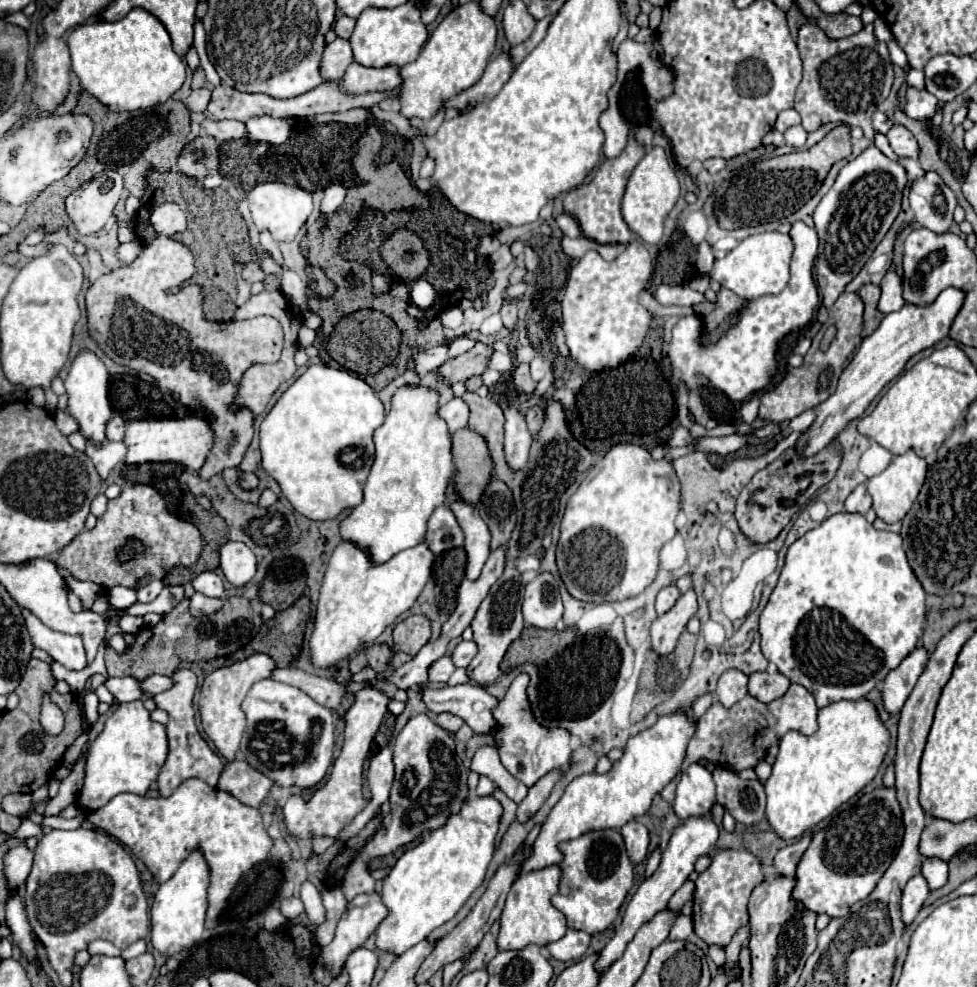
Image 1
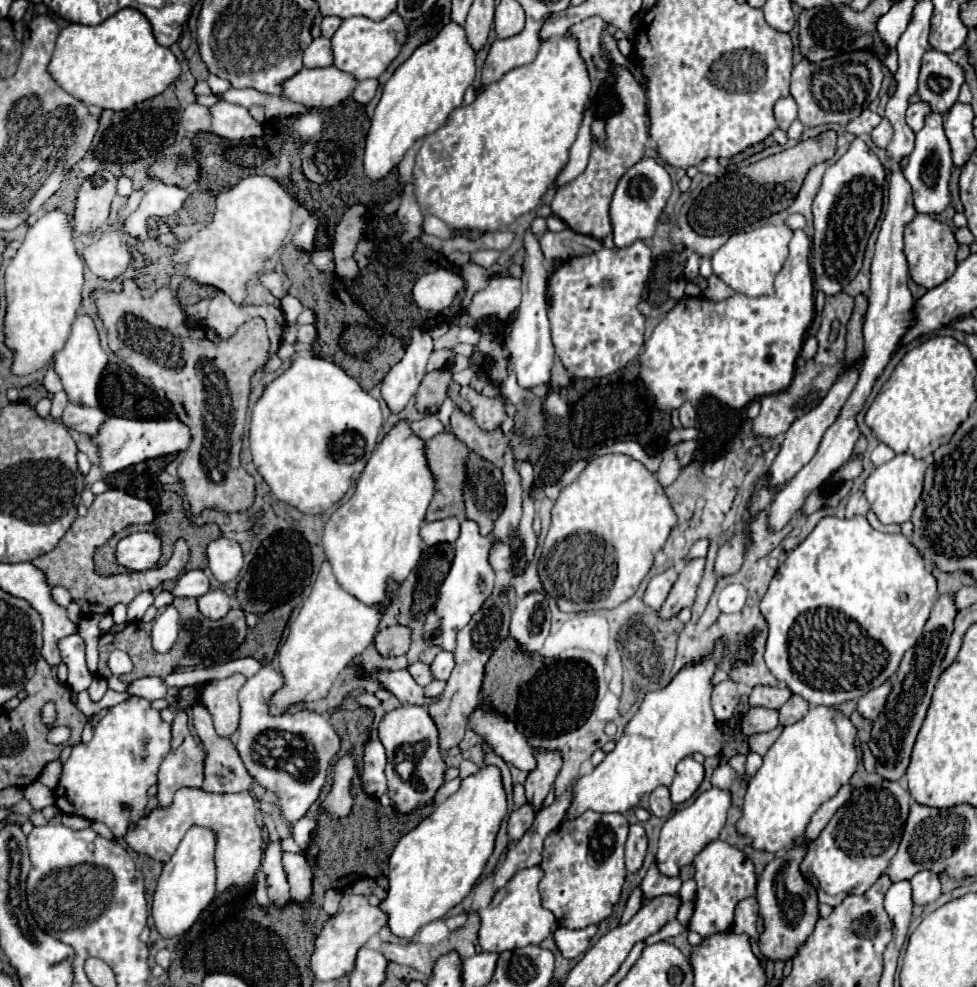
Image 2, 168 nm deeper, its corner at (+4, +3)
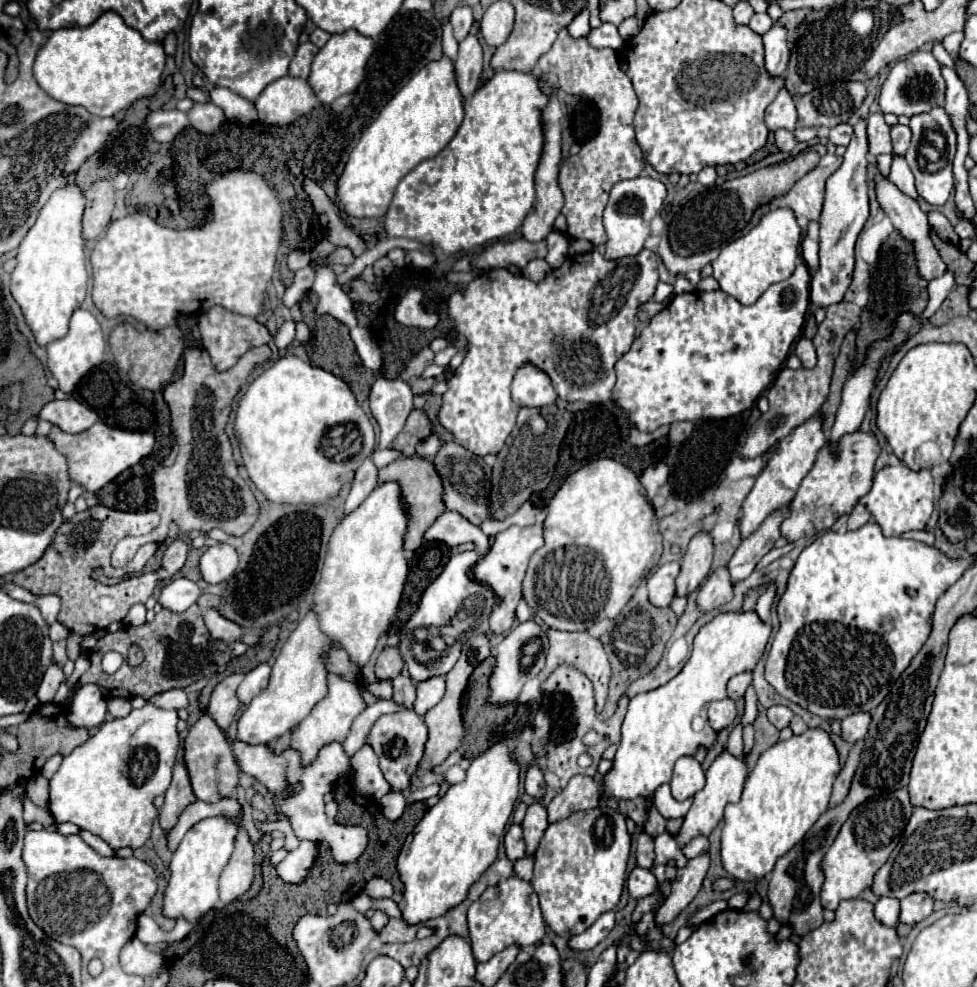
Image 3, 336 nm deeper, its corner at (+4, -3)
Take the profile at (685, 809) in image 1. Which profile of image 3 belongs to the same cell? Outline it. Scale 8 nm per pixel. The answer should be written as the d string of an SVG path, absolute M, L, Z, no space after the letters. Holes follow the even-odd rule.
M684 756L676 762L674 766L674 776L672 776L672 796L676 800L686 800L694 796L700 788L704 788L704 770L700 768L698 760L692 756Z

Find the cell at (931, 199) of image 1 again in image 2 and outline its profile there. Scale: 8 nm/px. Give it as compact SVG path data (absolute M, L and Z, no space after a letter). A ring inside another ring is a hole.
M930 112L924 118L924 128L916 134L916 146L914 152L908 158L908 164L904 168L904 176L908 178L914 194L914 206L922 214L938 214L946 210L950 204L950 190L948 180L952 174L952 158L950 158L950 144L942 128L942 116L936 112Z

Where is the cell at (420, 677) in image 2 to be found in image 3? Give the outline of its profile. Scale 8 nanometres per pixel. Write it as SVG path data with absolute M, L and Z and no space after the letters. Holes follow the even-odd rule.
M398 674L394 678L394 698L392 700L398 704L404 704L406 708L412 708L414 700L416 700L416 686L410 680L410 676Z

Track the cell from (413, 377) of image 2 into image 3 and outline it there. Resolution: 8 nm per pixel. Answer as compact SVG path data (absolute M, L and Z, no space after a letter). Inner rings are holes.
M378 378L370 392L370 410L380 424L378 448L388 448L404 428L404 422L414 408L414 392L406 380Z

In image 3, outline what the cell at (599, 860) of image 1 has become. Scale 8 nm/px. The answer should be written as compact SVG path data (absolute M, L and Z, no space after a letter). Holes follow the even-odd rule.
M582 810L550 824L536 850L532 878L546 924L568 940L588 930L604 912L610 912L624 888L628 854L630 834L624 818L614 810Z

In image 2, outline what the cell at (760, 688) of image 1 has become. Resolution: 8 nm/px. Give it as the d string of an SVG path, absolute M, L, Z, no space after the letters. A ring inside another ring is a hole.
M756 686L750 694L750 706L764 706L772 710L780 710L792 692L786 686Z

